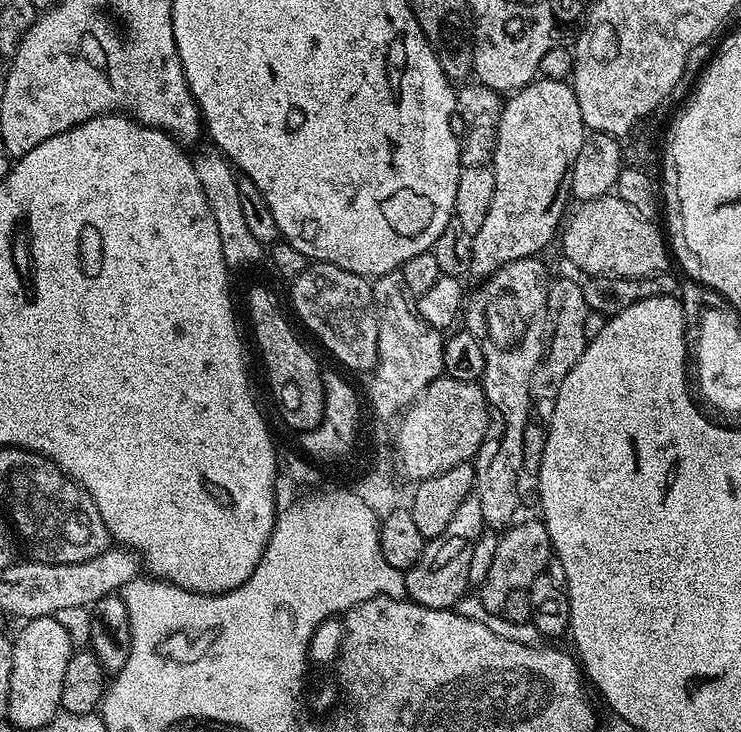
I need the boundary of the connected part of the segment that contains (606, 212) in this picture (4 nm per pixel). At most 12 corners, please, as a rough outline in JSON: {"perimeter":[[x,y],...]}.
{"perimeter":[[615,194],[585,200],[562,228],[589,276],[669,271],[670,248]]}

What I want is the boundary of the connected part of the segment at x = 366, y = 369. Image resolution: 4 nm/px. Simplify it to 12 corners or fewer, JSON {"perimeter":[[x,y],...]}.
{"perimeter":[[312,262],[295,319],[349,373],[379,361],[369,277]]}

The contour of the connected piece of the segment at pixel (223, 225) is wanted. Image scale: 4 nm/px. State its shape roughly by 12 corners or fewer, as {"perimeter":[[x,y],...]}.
{"perimeter":[[199,145],[195,173],[229,269],[264,258],[220,148]]}

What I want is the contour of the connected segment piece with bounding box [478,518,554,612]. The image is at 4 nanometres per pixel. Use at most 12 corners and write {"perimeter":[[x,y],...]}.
{"perimeter":[[543,519],[513,523],[499,537],[478,587],[500,612],[553,559]]}

